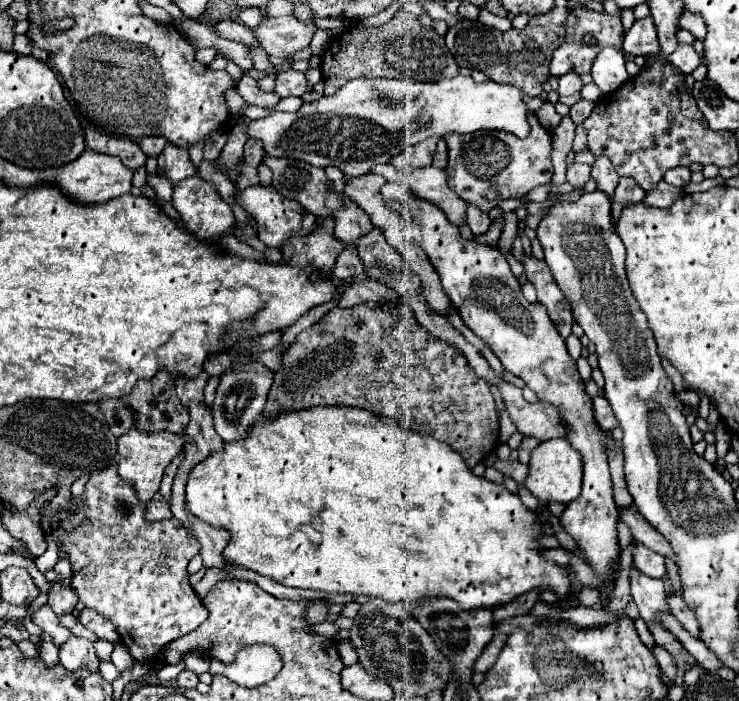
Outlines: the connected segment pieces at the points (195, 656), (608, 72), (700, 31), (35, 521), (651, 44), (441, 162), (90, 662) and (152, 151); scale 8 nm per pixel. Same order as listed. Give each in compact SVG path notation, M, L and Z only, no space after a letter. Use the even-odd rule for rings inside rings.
M186 652L182 660L184 660L186 668L192 670L192 672L196 672L196 674L206 672L208 666L210 666L210 658L208 658L208 654L204 654L204 652Z
M610 46L600 50L600 54L596 56L596 60L592 64L592 78L604 94L618 90L628 80L624 62L626 62L624 52L610 48Z
M684 10L684 14L680 14L678 28L692 32L692 34L694 34L696 38L700 38L700 40L706 36L706 26L704 26L702 18L700 18L700 16L696 16L696 14L690 14L688 10Z
M52 490L44 492L40 498L36 498L36 502L26 510L26 512L18 512L14 506L10 510L2 512L2 520L4 526L8 528L8 532L22 540L28 548L30 554L40 556L46 550L46 542L44 542L44 534L40 530L40 506L50 500L54 496Z
M650 16L634 22L634 26L624 36L622 48L626 54L632 54L632 56L648 56L658 52L656 26Z
M440 138L440 142L438 142L438 148L436 148L436 154L434 154L434 162L432 164L436 168L446 168L446 164L448 164L448 150L446 150L444 138Z
M70 638L62 648L60 648L60 664L74 672L76 668L86 668L92 672L98 672L100 660L96 656L94 646L86 638Z
M152 136L152 138L142 138L138 144L148 158L158 158L160 150L164 150L166 146L166 140L162 136Z

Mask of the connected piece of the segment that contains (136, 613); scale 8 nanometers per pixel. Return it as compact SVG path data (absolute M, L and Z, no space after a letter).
M116 466L90 474L84 490L84 500L86 516L92 520L92 530L86 532L80 524L70 534L62 532L58 528L58 522L62 518L68 518L70 512L60 512L52 520L54 532L50 536L56 540L60 552L66 552L70 556L72 588L78 592L80 600L86 604L86 608L98 610L104 618L108 618L116 626L120 640L128 648L132 658L144 664L158 656L172 640L196 630L208 618L208 610L204 608L198 594L192 590L186 570L188 562L198 554L200 544L194 536L188 536L186 528L176 518L162 522L144 520L146 504L136 498L130 482L118 476Z

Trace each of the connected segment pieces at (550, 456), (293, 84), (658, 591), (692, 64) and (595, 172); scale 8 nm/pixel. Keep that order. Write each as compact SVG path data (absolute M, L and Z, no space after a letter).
M554 438L542 442L530 458L530 472L526 476L524 486L542 502L562 502L568 504L580 496L582 490L582 476L584 476L584 464L580 458L580 452L566 440L566 438Z
M284 70L276 76L276 94L280 98L286 96L302 96L308 90L308 82L306 82L306 74L296 72L296 70Z
M632 568L630 570L630 584L632 584L632 588L630 588L632 600L636 602L636 606L640 610L640 616L648 624L660 624L662 626L662 622L656 616L656 612L670 614L664 580L648 578L642 572L638 572L636 568Z
M678 44L674 54L670 54L668 62L680 68L684 74L692 74L702 64L702 58L696 54L692 44Z
M598 156L596 162L592 164L592 176L596 178L596 184L598 184L598 190L606 192L608 196L614 194L614 188L618 184L618 174L614 170L614 166L610 164L608 158L604 156Z

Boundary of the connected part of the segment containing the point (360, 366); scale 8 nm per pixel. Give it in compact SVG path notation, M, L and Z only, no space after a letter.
M356 306L332 308L318 324L300 332L284 356L284 368L274 374L274 384L268 392L268 402L262 412L264 418L274 418L284 410L300 410L312 406L354 406L364 408L376 416L398 418L404 428L412 428L444 440L474 468L488 458L498 442L498 412L488 382L480 378L464 354L450 342L442 342L424 330L416 318L400 320L396 306Z

